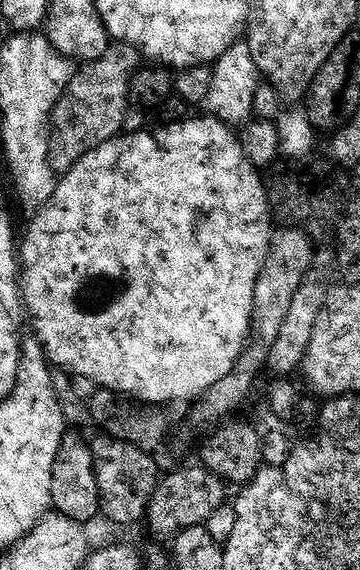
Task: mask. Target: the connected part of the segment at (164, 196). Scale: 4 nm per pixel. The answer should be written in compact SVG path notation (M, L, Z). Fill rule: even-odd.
M200 115L201 117L189 117L186 121L173 121L170 125L161 125L158 129L141 129L138 133L128 133L122 131L116 137L107 139L99 143L87 155L83 155L70 169L60 174L57 178L57 185L53 189L51 199L43 203L41 208L32 214L29 226L25 229L25 238L19 241L19 284L21 286L21 300L23 302L24 312L33 320L32 332L35 334L41 346L45 349L45 356L54 366L66 369L74 378L82 377L85 381L90 381L90 386L100 387L102 389L113 389L116 393L125 393L129 397L137 397L140 401L156 401L166 403L165 401L189 401L201 396L212 387L223 375L227 375L236 365L238 359L247 348L249 336L249 320L253 310L253 292L255 291L255 279L265 262L265 256L269 250L269 234L271 232L271 214L269 211L269 201L265 197L265 182L262 174L253 168L253 165L243 155L243 147L237 142L237 133L230 126L218 121L215 117Z

